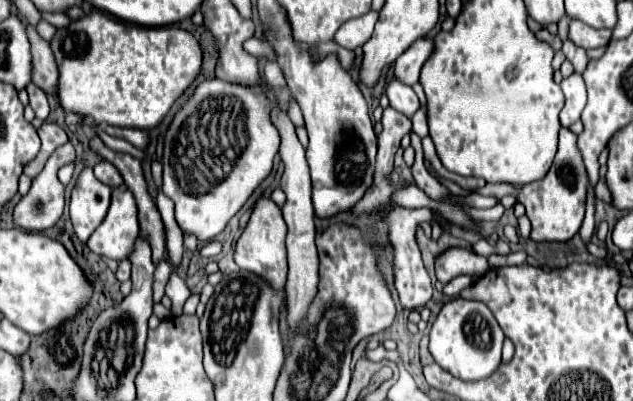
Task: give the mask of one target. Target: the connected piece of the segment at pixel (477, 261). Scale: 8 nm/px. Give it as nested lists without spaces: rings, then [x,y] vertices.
[[[447,248],[435,258],[435,274],[437,280],[443,284],[461,274],[483,276],[487,270],[489,270],[487,258],[465,248]]]

